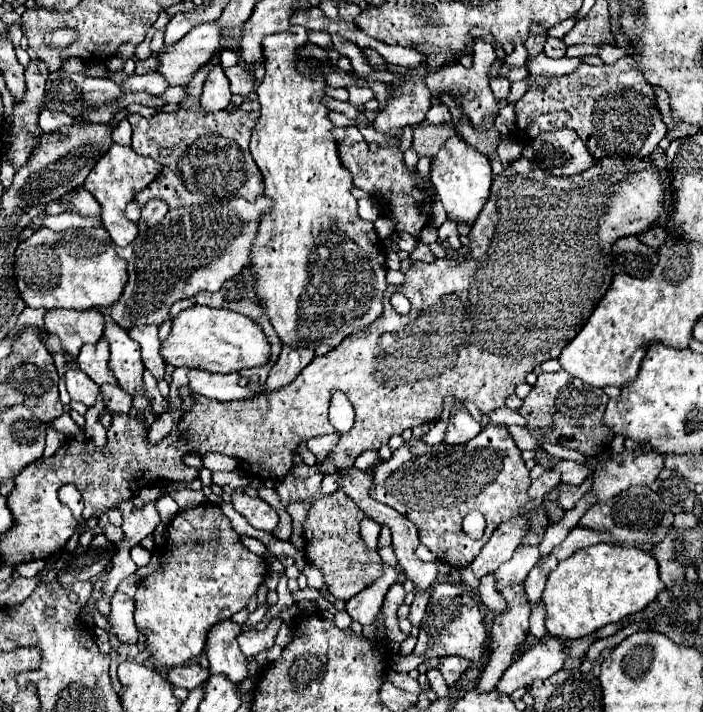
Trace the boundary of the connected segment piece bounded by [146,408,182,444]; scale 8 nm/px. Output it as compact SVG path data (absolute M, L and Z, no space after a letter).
M168 410L168 412L164 412L162 416L158 416L156 420L154 420L154 424L150 426L150 432L148 432L148 436L146 436L146 442L148 444L156 444L156 442L160 442L166 434L170 434L174 428L176 428L176 422L180 420L180 416L182 416L182 412L180 410Z

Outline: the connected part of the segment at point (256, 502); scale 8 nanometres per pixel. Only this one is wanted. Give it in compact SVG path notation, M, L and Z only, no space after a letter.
M234 492L232 506L258 530L272 532L278 524L278 514L274 512L274 508L258 496L248 496L246 492Z

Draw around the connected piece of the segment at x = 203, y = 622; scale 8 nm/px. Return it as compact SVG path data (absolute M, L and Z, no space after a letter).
M200 504L200 506L202 506L202 508L198 508L198 510L182 510L182 512L178 512L178 514L174 516L174 520L168 524L168 550L166 550L166 554L162 556L162 570L160 570L158 574L150 574L150 576L142 578L140 584L138 584L136 596L134 596L134 604L136 604L134 622L136 622L136 628L142 630L144 636L146 636L146 646L150 648L152 666L154 666L154 670L158 670L158 672L166 672L166 670L170 670L170 668L174 668L174 666L186 664L186 662L192 660L192 658L198 658L198 656L204 652L204 644L206 644L206 634L208 634L208 630L210 630L216 622L226 620L226 618L230 618L234 612L246 608L246 604L248 604L248 600L252 598L252 594L256 594L258 584L266 578L266 570L268 570L266 564L262 562L260 556L256 556L254 552L250 552L250 550L242 544L240 534L232 528L232 524L230 524L230 520L224 516L224 512L222 512L218 506L214 506L214 504Z

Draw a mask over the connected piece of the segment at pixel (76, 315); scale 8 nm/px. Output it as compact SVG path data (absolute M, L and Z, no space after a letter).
M48 310L44 316L48 332L56 334L64 350L76 358L84 344L96 344L104 334L104 316L98 310Z

